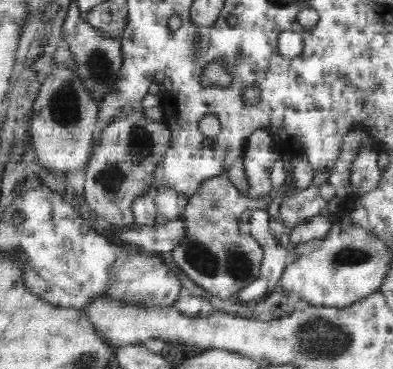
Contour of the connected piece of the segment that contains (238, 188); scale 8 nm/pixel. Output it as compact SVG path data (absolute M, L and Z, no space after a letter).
M266 129L255 130L246 139L244 151L230 166L230 170L205 180L198 192L183 202L186 236L175 250L169 253L169 261L176 262L176 266L190 280L221 299L233 299L242 288L256 280L261 272L263 262L261 246L258 241L254 241L251 234L244 234L239 230L239 218L243 212L247 209L266 208L270 218L292 216L292 206L300 206L302 196L312 196L314 186L319 188L330 176L331 169L315 172L312 184L306 190L292 188L286 193L282 212L279 212L283 198L276 197L272 200L269 196L274 190L271 181L272 165L279 160L278 151L274 149L270 136L272 134Z

